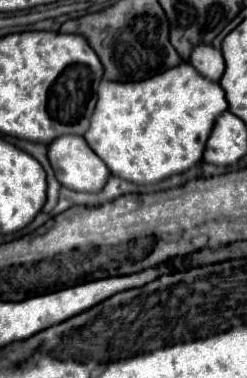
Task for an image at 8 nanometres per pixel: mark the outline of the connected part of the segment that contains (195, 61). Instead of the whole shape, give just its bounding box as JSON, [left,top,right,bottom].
[189,45,225,81]

